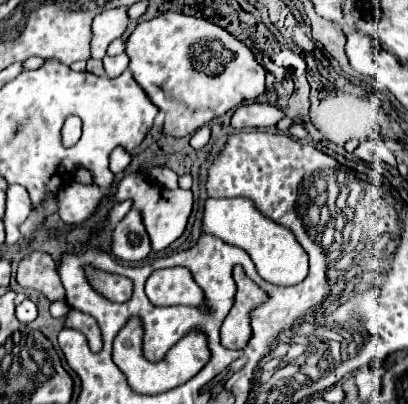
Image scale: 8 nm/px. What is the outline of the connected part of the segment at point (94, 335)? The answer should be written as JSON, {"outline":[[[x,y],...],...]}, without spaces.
{"outline":[[[72,310],[66,316],[66,328],[80,330],[86,336],[92,352],[100,352],[102,350],[102,334],[100,334],[100,328],[98,328],[98,324],[96,324],[96,320],[92,316]]]}

